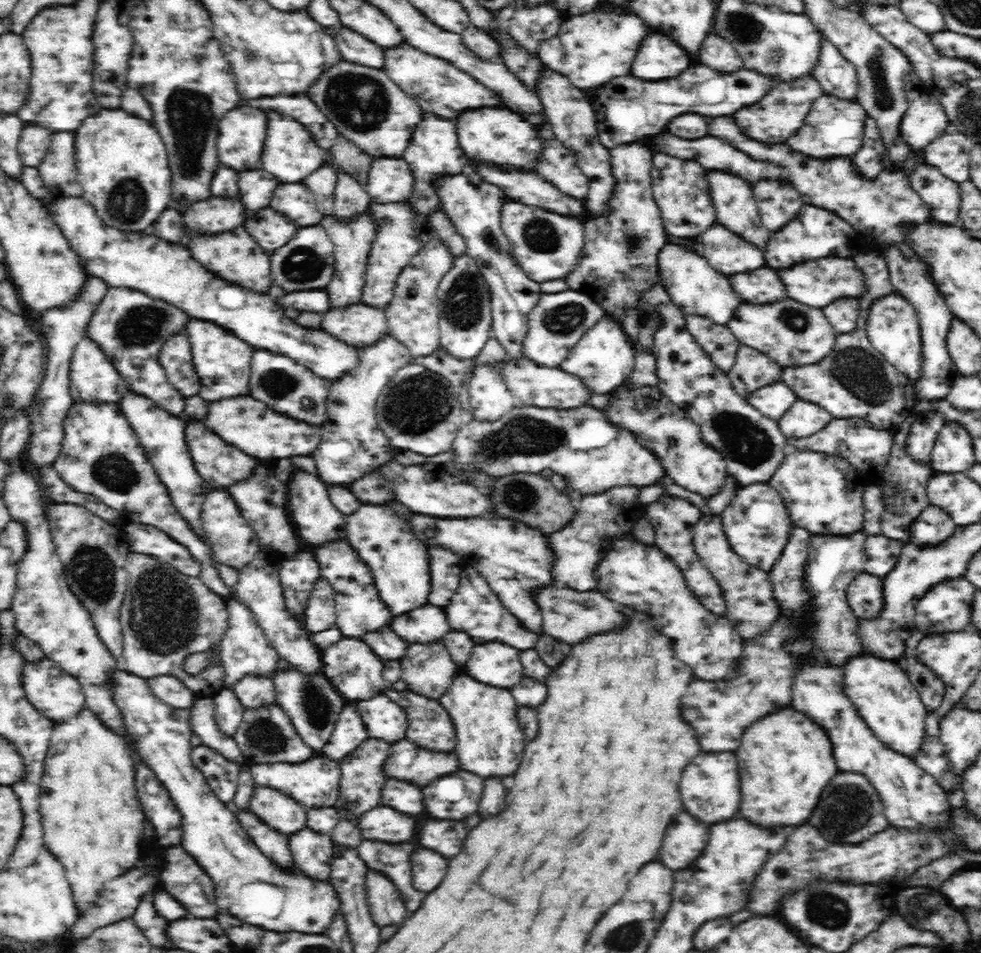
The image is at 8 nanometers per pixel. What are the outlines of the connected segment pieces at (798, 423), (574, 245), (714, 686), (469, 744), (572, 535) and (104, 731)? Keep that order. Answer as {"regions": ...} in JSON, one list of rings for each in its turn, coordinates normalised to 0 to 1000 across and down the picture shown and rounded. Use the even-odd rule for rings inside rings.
{"regions":[[[[813,420],[811,426],[807,426],[807,430],[803,430],[803,434],[799,434],[793,443],[801,460],[822,460],[838,451],[846,441],[848,437],[836,426]]],[[[520,210],[512,216],[510,237],[521,256],[521,268],[525,269],[525,275],[534,288],[546,296],[574,293],[594,270],[597,248],[593,231],[588,228]]],[[[793,646],[785,660],[777,667],[757,669],[757,688],[750,710],[738,711],[738,716],[707,714],[701,720],[701,728],[695,735],[697,756],[709,766],[709,774],[720,789],[750,787],[756,776],[756,768],[773,753],[785,749],[789,743],[799,743],[807,735],[807,703],[811,695],[803,690],[800,675],[803,669],[803,646]]],[[[467,709],[446,736],[459,747],[461,759],[465,762],[467,779],[463,791],[469,795],[471,808],[491,816],[522,814],[526,810],[536,783],[536,772],[530,768],[524,747],[526,737],[518,724],[489,718],[477,709]]],[[[629,510],[607,519],[593,520],[592,526],[587,528],[587,537],[584,545],[575,554],[559,562],[559,574],[565,580],[565,590],[563,590],[561,603],[565,604],[567,611],[575,613],[575,616],[581,615],[581,617],[591,621],[610,618],[608,617],[606,598],[608,598],[610,588],[615,586],[615,577],[628,562],[643,562],[642,558],[646,554],[648,547],[660,540],[660,532],[651,529],[648,524],[650,513],[649,510]]],[[[90,743],[73,758],[55,762],[51,789],[65,791],[57,793],[55,802],[67,806],[45,806],[41,825],[45,886],[67,911],[74,945],[84,959],[96,949],[106,925],[130,915],[141,905],[147,852],[139,837],[138,799],[128,774],[108,763]]]]}

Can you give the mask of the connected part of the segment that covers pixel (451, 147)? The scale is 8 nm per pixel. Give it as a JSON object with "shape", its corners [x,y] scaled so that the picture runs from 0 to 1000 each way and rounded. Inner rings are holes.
{"shape":[[[432,120],[432,128],[424,131],[424,139],[420,140],[420,153],[412,157],[410,166],[420,178],[422,192],[421,204],[416,208],[416,213],[421,222],[426,227],[438,227],[439,224],[448,222],[449,216],[445,192],[449,183],[463,185],[463,183],[476,182],[478,164],[469,155],[465,147],[465,133],[463,128],[457,128],[453,124],[444,124],[442,120]]]}

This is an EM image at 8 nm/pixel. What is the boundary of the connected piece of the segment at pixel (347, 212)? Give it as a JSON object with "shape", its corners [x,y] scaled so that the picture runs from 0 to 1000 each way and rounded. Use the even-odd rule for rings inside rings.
{"shape":[[[345,178],[344,184],[345,189],[339,208],[340,222],[337,222],[337,225],[349,231],[359,230],[360,227],[368,226],[379,213],[378,206],[361,186],[347,178]]]}

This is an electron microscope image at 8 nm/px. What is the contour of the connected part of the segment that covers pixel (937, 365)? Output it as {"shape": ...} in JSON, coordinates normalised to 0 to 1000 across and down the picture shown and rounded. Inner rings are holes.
{"shape":[[[907,260],[903,264],[903,275],[905,275],[906,291],[911,299],[912,306],[932,321],[938,341],[938,355],[941,358],[938,375],[941,376],[941,387],[936,395],[936,399],[930,400],[930,405],[933,406],[933,418],[938,421],[963,419],[970,407],[971,401],[979,395],[972,386],[964,361],[965,348],[970,334],[973,332],[966,323],[961,311],[957,308],[957,303],[949,291],[949,281],[941,276],[941,273],[922,271],[915,260]]]}

